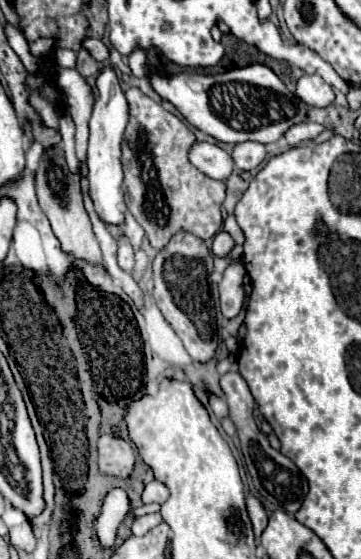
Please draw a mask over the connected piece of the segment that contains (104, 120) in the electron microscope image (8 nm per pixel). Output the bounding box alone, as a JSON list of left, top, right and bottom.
[87,67,129,225]

